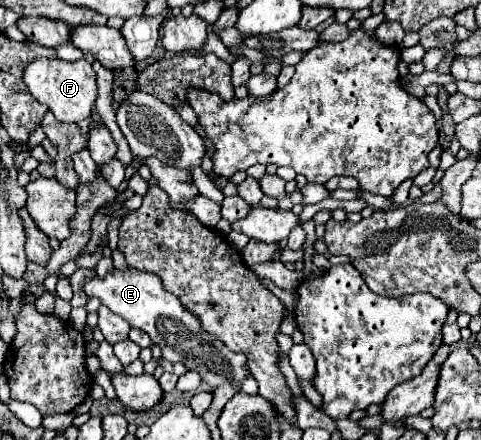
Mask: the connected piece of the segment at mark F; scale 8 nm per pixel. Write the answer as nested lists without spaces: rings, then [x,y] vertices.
[[[36,58],[26,70],[24,70],[24,82],[30,90],[30,94],[46,104],[50,112],[60,122],[84,122],[92,116],[96,98],[98,98],[98,86],[96,86],[96,72],[92,70],[92,64],[86,60],[78,62],[64,62],[60,58]]]

